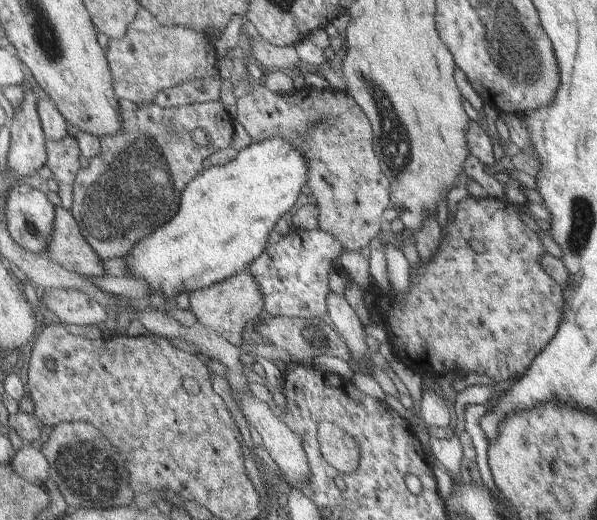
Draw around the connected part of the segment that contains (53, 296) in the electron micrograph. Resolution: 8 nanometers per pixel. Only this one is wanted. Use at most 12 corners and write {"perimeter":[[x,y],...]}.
{"perimeter":[[48,289],[43,302],[65,325],[100,326],[108,312],[74,289]]}

